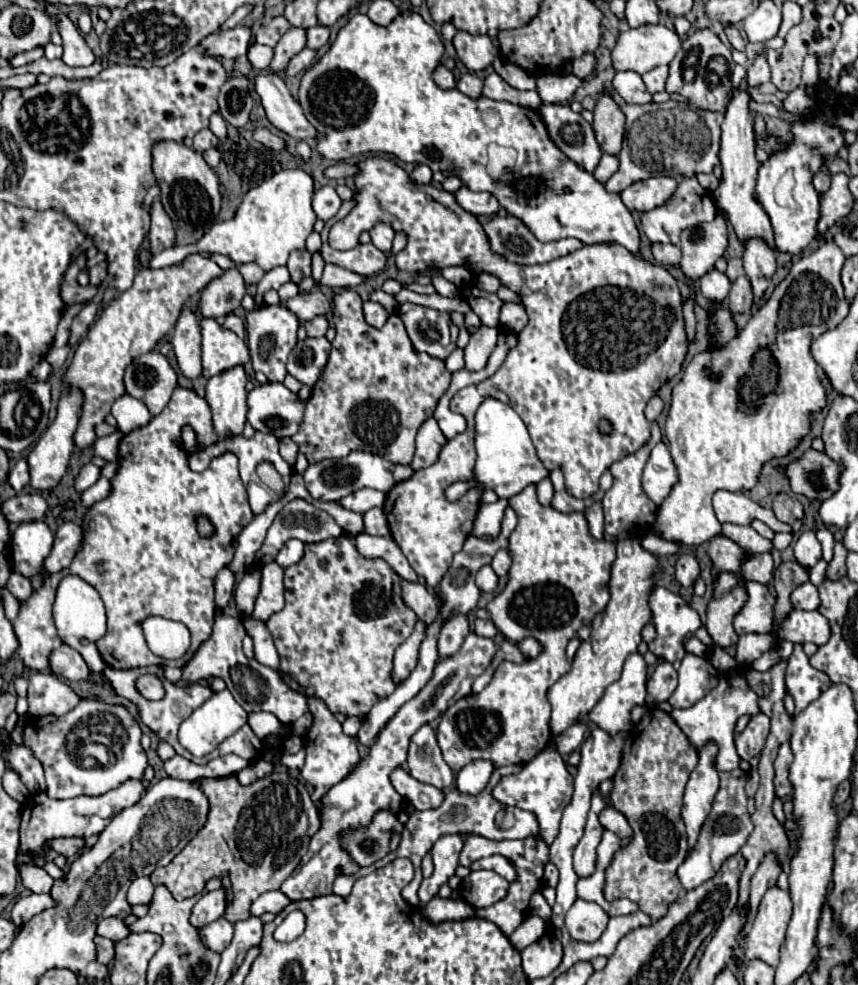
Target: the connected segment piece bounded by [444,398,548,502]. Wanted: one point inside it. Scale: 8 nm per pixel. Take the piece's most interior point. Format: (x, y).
(506, 462)

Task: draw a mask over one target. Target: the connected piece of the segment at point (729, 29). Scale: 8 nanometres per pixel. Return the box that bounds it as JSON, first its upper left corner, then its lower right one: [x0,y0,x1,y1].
[726,26,746,52]

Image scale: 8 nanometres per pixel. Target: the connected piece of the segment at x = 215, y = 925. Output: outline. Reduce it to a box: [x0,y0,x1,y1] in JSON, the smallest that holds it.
[198,918,234,952]

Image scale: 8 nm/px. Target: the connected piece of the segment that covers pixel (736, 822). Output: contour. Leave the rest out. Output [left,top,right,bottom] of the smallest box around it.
[678,768,754,890]

